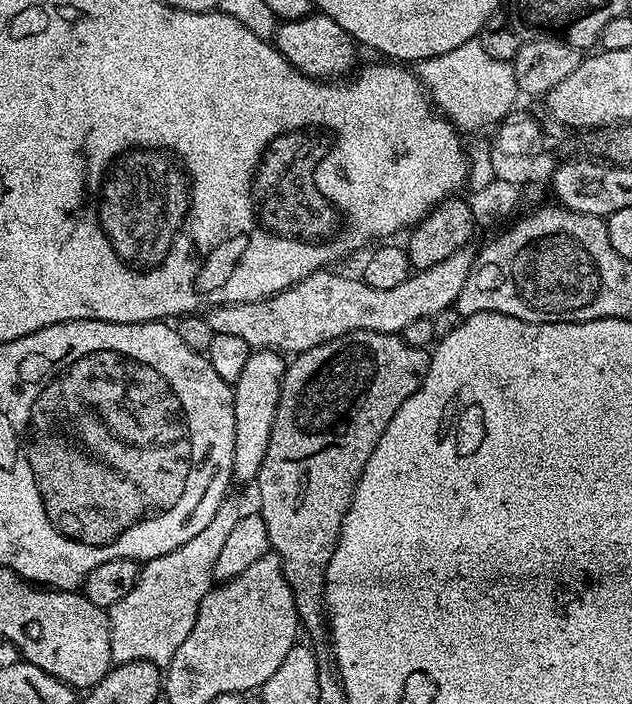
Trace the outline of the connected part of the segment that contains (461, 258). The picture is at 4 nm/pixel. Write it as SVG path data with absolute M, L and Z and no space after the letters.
M471 247L454 250L450 258L429 268L413 271L406 282L390 286L390 290L378 290L360 278L347 280L332 272L336 270L321 270L264 300L218 304L207 309L206 319L214 334L230 334L244 339L254 350L271 350L281 354L299 354L322 342L330 342L347 332L358 330L400 334L406 326L410 326L410 322L431 320L442 310L453 307L458 294L462 294L462 286L475 261L476 252Z

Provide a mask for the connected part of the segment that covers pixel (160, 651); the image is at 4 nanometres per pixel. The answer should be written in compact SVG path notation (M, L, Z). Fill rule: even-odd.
M190 542L184 545L188 552L180 548L180 560L163 560L159 556L143 561L140 577L130 594L107 609L112 659L116 664L167 666L174 658L174 650L178 650L178 646L186 642L186 634L194 630L198 606L214 582L204 582L204 560L196 560Z

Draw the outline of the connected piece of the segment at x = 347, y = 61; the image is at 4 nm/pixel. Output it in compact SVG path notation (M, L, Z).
M309 14L297 20L283 21L276 29L274 46L303 76L325 82L347 77L353 71L352 63L355 62L358 51L358 45L352 36L346 34L346 30L342 30L334 18L323 14Z

